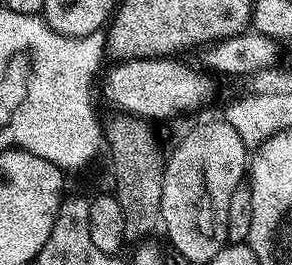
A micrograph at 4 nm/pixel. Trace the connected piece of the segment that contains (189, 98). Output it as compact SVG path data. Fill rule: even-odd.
M174 57L167 58L130 58L118 61L109 71L104 71L101 94L117 110L134 114L134 119L173 118L197 106L213 92L214 79L208 73L189 72L177 64Z

